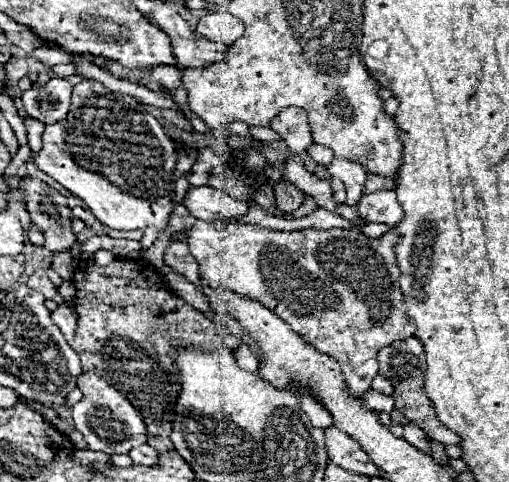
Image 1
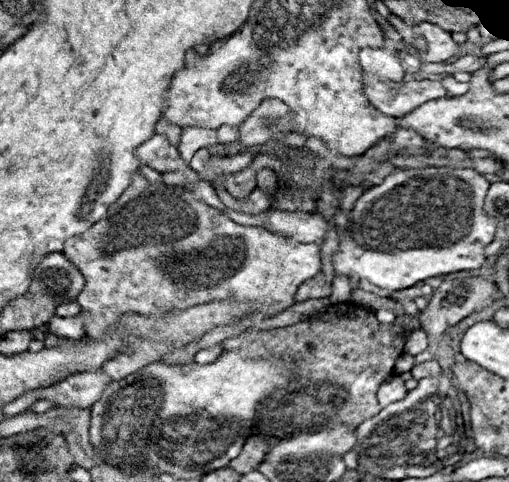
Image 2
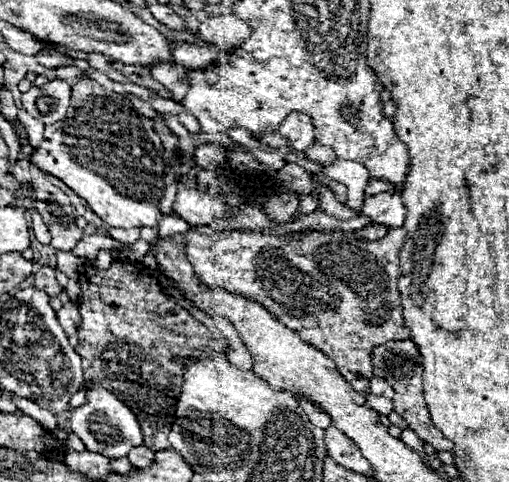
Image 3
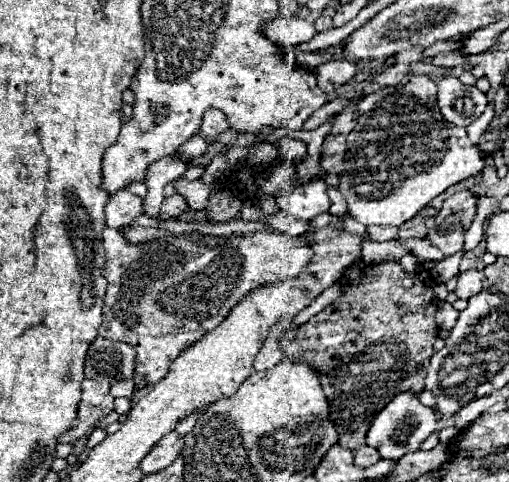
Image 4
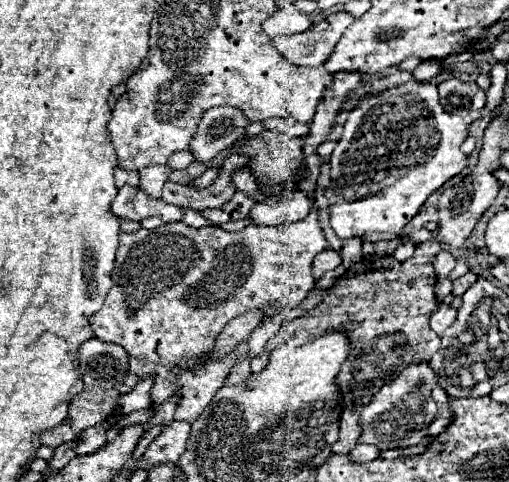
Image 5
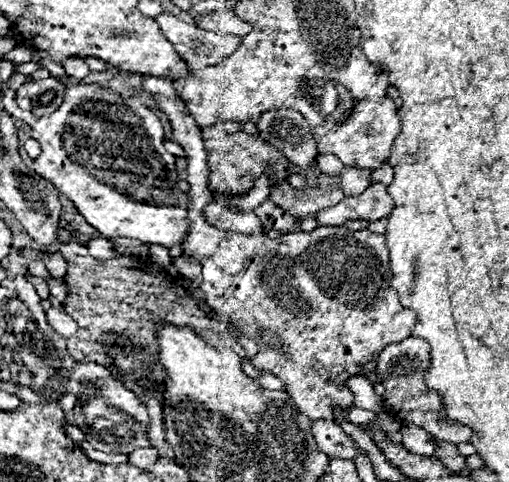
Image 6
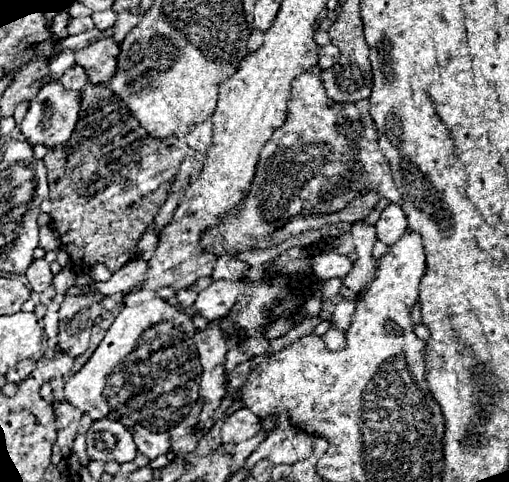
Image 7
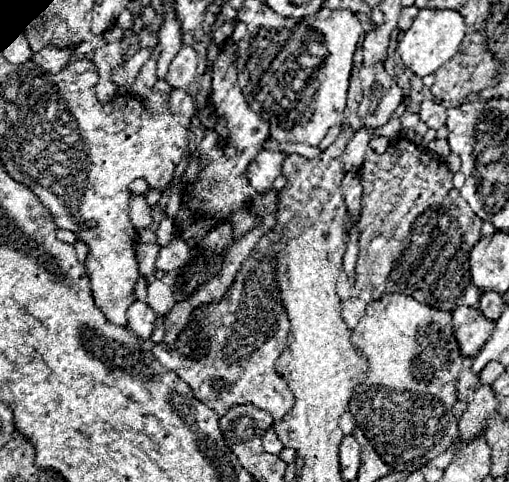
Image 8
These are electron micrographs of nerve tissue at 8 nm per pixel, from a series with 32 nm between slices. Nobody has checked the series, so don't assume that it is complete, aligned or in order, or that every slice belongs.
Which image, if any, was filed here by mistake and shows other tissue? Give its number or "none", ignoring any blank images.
none

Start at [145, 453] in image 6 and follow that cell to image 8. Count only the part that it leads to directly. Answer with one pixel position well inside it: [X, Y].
[492, 305]

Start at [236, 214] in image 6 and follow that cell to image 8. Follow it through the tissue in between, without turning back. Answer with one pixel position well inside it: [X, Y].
[263, 171]

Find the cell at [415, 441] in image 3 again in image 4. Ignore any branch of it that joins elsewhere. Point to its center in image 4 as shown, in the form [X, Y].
[97, 437]

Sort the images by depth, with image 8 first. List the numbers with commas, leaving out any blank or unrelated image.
8, 7, 4, 3, 1, 2, 5, 6

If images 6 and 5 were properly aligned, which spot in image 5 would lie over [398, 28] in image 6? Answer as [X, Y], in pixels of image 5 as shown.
[112, 23]

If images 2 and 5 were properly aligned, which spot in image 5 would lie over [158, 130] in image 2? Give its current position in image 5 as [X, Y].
[118, 185]

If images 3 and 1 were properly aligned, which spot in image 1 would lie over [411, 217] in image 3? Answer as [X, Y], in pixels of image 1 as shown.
[408, 218]

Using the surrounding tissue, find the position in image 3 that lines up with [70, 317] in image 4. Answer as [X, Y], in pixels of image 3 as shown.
[436, 320]

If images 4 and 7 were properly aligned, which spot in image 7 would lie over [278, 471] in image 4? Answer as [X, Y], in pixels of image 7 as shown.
[152, 34]

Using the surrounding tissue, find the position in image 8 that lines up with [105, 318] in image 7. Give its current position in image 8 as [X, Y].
[353, 105]

